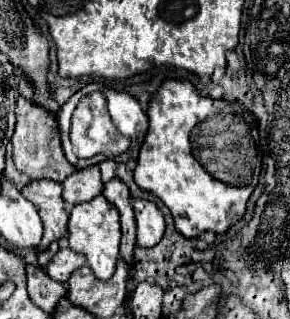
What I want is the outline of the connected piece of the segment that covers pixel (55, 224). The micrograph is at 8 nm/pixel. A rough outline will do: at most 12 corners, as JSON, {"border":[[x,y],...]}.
{"border":[[37,180],[21,194],[43,222],[45,252],[67,234],[61,184]]}

